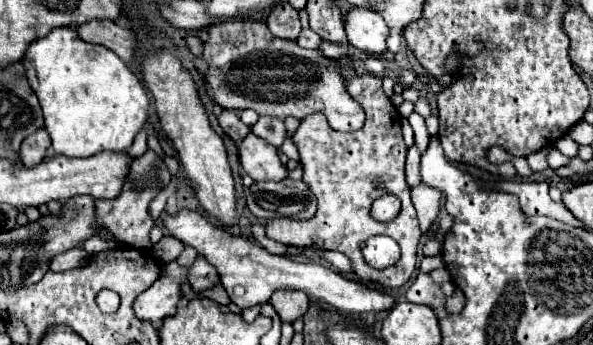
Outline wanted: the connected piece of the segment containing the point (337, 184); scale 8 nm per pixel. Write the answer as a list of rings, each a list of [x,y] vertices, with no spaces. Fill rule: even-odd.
[[[351,75],[349,83],[347,83],[347,91],[365,109],[365,115],[367,115],[365,125],[359,131],[355,131],[355,133],[337,133],[337,131],[333,131],[327,125],[327,119],[323,117],[323,113],[313,113],[313,115],[309,115],[309,117],[305,117],[301,121],[299,129],[293,135],[293,143],[299,149],[299,161],[301,161],[301,167],[303,167],[303,181],[305,181],[305,185],[311,189],[311,193],[317,199],[317,213],[315,213],[315,217],[311,217],[309,221],[271,219],[265,225],[267,237],[273,239],[273,241],[279,241],[283,245],[319,247],[319,249],[331,249],[331,251],[345,253],[351,259],[353,271],[355,271],[355,275],[361,281],[375,283],[375,285],[379,285],[383,289],[399,289],[399,287],[403,287],[411,279],[411,275],[415,271],[417,245],[419,245],[419,239],[421,239],[421,231],[419,231],[419,223],[417,223],[417,213],[415,213],[415,207],[411,203],[409,185],[405,181],[405,155],[407,155],[407,149],[405,149],[405,143],[403,143],[403,137],[401,137],[401,117],[397,113],[397,107],[383,93],[381,79],[375,77],[375,75],[361,75],[361,77],[359,75]],[[373,179],[381,179],[383,187],[375,189],[373,187]],[[379,193],[391,193],[391,195],[395,195],[395,197],[401,199],[401,213],[393,221],[389,221],[389,223],[377,223],[377,221],[373,221],[369,217],[371,203],[379,197]],[[375,235],[387,235],[393,237],[399,243],[399,247],[401,247],[401,259],[399,259],[397,265],[379,271],[379,269],[369,267],[363,261],[359,243],[367,241],[369,237]]]

